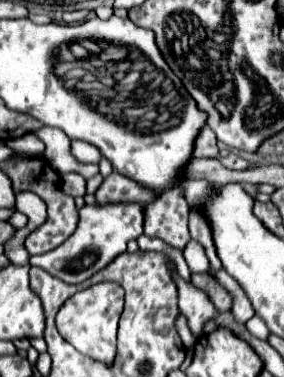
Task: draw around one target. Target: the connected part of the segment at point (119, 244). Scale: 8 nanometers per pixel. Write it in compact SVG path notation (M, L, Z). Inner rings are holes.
M110 203L110 205L84 205L80 209L80 219L76 225L76 231L68 241L58 245L56 249L42 253L42 255L32 255L30 265L40 267L54 277L62 279L64 283L82 283L100 269L104 269L116 255L126 251L126 243L130 239L138 239L142 235L142 207L136 203ZM92 255L92 261L88 259Z

